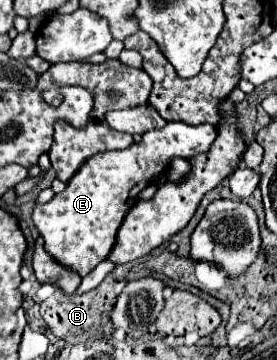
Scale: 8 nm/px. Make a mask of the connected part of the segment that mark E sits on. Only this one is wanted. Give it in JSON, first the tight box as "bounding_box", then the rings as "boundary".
{"bounding_box":[32,122,216,276],"boundary":[[[168,122],[160,130],[144,132],[142,140],[112,152],[100,152],[84,162],[84,166],[70,178],[66,188],[46,204],[36,204],[32,222],[44,238],[44,250],[64,268],[86,276],[98,262],[102,262],[116,240],[122,218],[134,206],[140,190],[156,184],[160,174],[168,172],[174,158],[194,158],[208,152],[216,140],[212,124],[182,124]]]}

